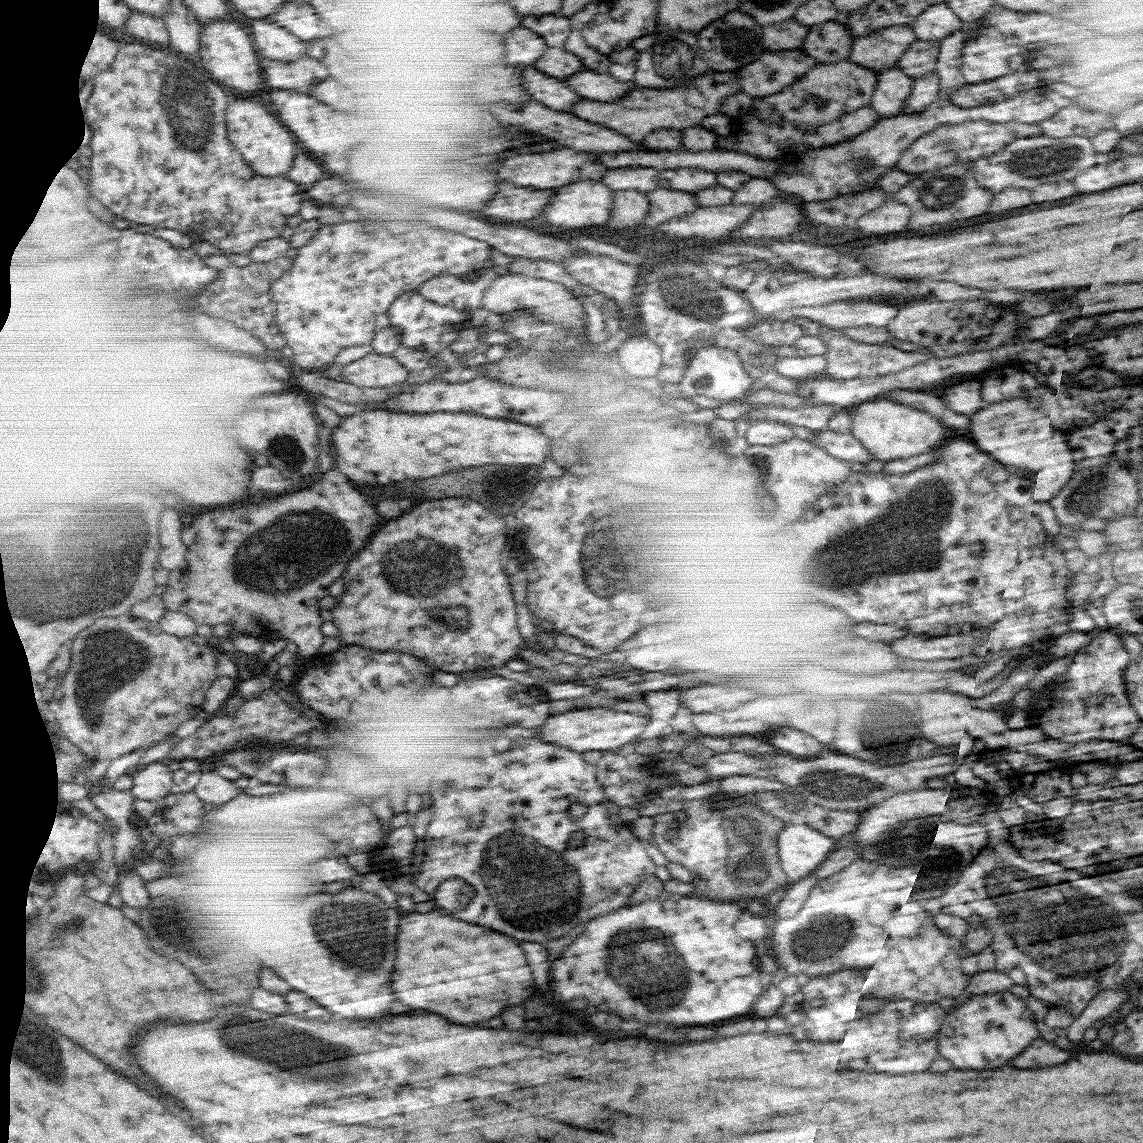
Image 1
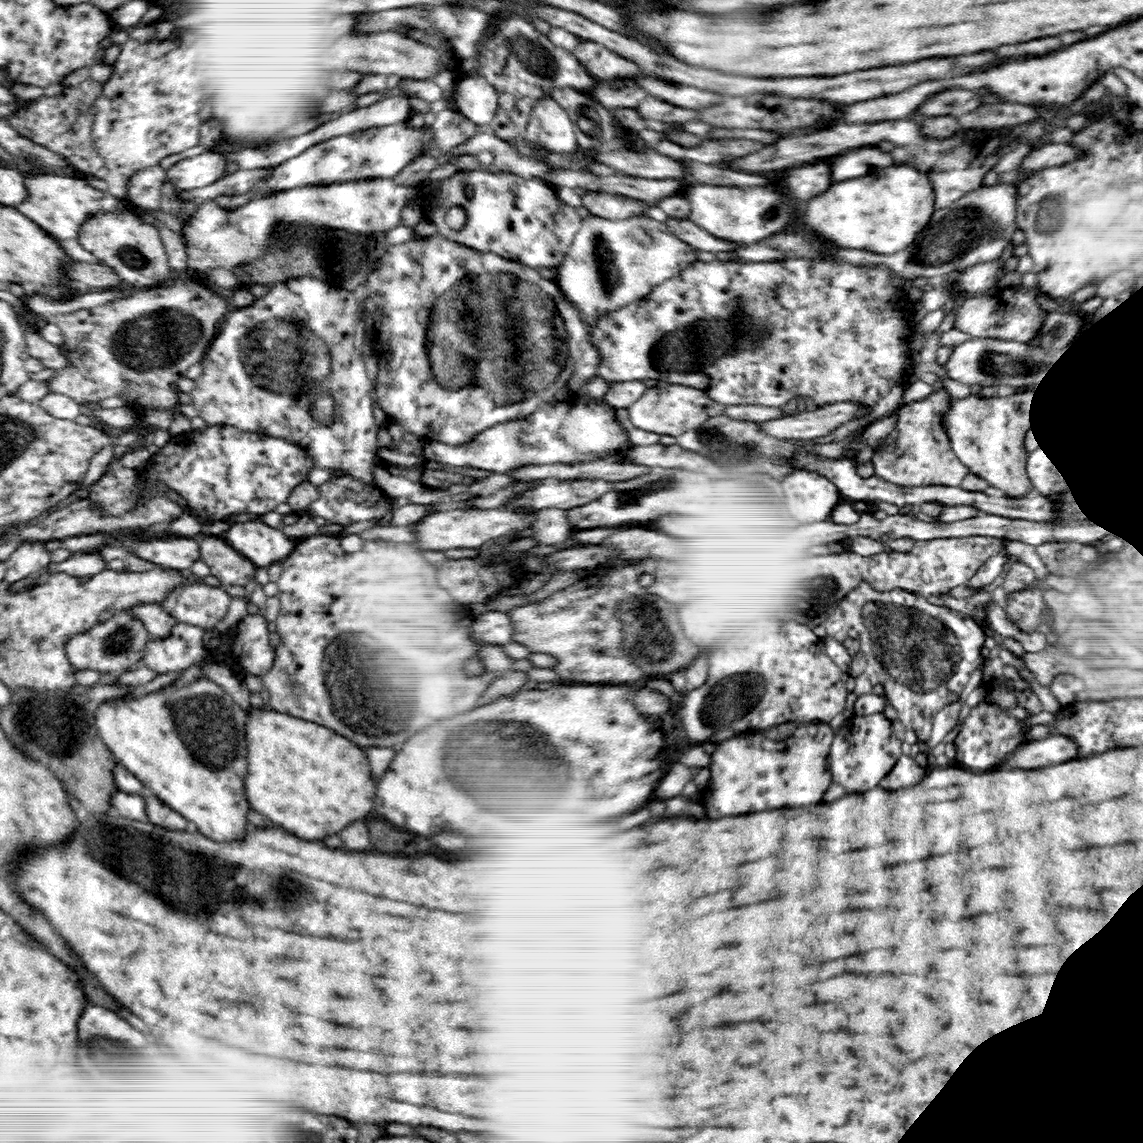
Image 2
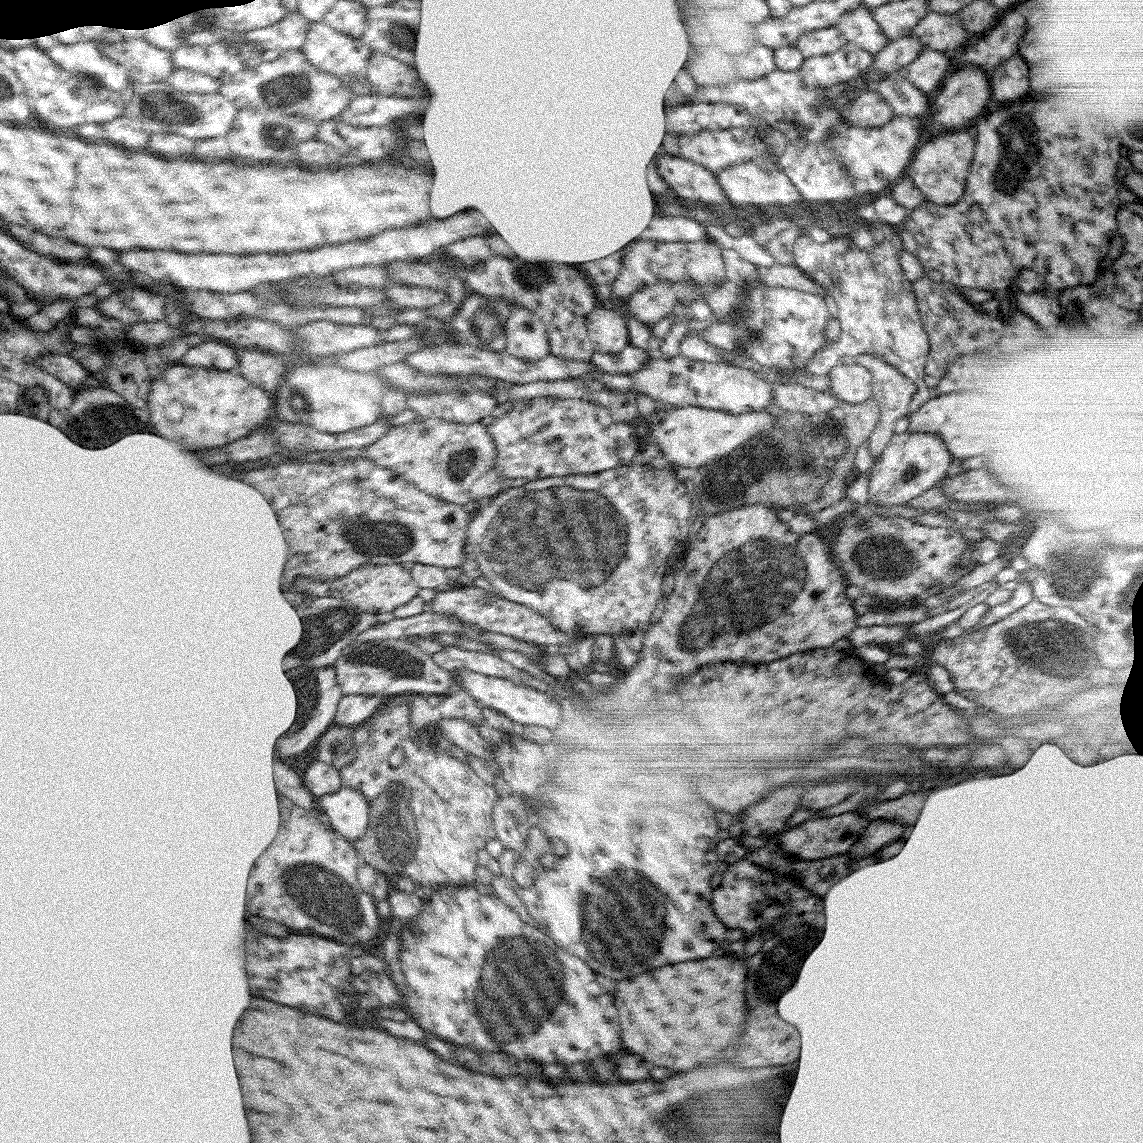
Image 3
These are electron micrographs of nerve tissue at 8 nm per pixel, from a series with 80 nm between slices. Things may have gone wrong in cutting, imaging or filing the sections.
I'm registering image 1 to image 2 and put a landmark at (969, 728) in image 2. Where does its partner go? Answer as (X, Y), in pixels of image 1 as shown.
(1129, 1016)

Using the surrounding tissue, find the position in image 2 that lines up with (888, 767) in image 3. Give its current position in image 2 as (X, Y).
(135, 544)

